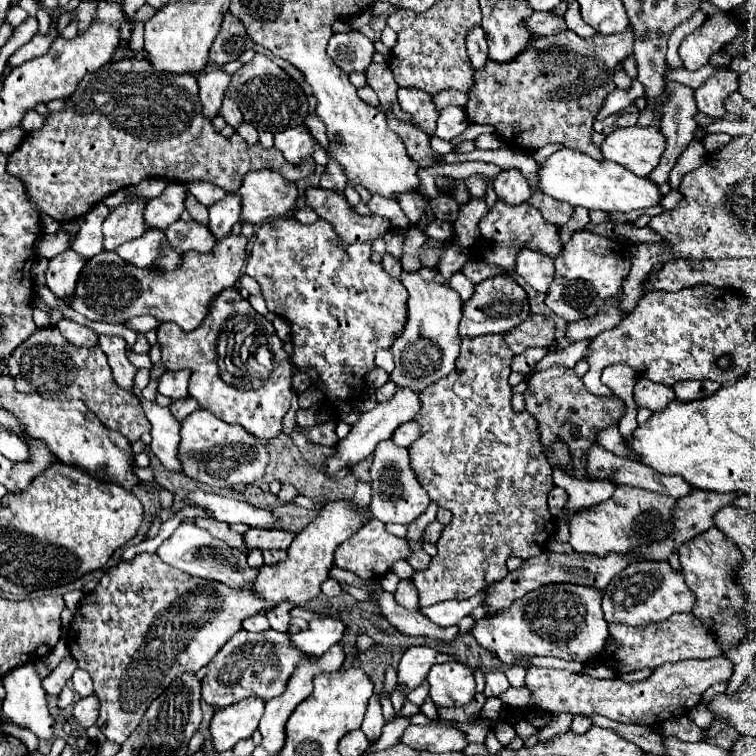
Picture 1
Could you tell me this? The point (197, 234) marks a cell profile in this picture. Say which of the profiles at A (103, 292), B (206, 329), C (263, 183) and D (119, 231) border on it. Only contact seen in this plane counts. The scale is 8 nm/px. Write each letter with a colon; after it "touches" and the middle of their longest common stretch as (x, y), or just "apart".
A: touches (202, 252)
B: apart
C: apart
D: apart

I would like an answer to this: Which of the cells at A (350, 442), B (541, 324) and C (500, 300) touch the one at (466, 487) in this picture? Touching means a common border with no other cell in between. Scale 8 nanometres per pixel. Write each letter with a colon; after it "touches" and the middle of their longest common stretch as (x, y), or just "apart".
A: touches (420, 406)
B: touches (507, 345)
C: touches (481, 335)

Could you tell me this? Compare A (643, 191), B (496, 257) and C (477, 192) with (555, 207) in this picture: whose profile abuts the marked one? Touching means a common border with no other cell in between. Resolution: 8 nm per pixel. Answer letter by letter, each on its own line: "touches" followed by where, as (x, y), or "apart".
A: touches (556, 198)
B: touches (543, 215)
C: apart

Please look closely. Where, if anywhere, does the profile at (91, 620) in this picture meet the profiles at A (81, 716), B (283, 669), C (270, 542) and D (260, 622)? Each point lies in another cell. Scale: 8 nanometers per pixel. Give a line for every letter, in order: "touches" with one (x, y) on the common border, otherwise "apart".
A: touches (98, 708)
B: touches (222, 646)
C: touches (291, 542)
D: touches (252, 616)

